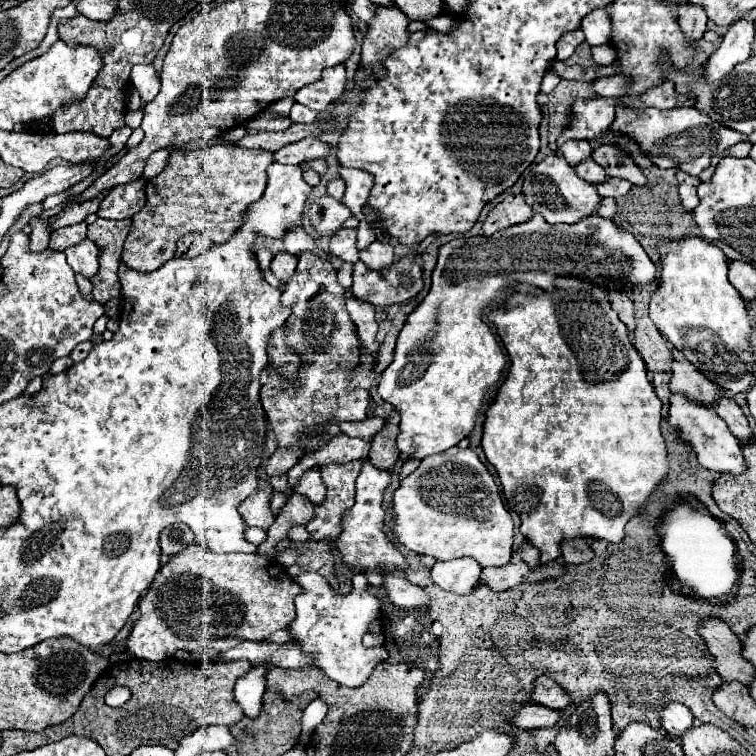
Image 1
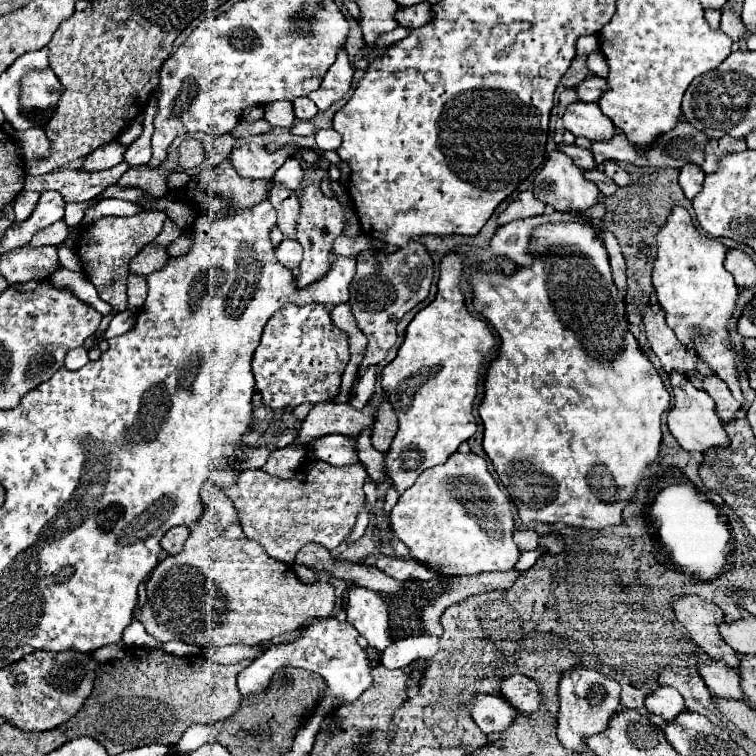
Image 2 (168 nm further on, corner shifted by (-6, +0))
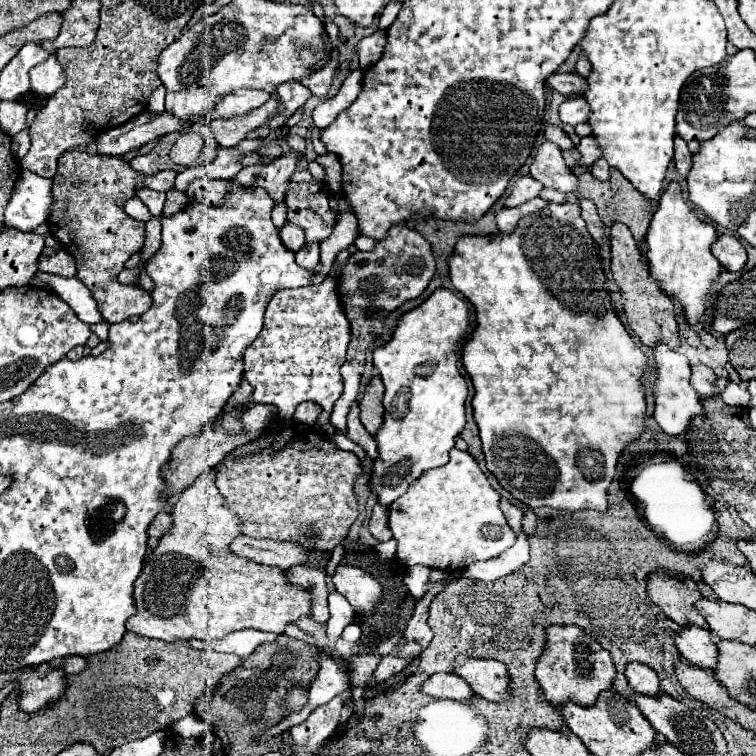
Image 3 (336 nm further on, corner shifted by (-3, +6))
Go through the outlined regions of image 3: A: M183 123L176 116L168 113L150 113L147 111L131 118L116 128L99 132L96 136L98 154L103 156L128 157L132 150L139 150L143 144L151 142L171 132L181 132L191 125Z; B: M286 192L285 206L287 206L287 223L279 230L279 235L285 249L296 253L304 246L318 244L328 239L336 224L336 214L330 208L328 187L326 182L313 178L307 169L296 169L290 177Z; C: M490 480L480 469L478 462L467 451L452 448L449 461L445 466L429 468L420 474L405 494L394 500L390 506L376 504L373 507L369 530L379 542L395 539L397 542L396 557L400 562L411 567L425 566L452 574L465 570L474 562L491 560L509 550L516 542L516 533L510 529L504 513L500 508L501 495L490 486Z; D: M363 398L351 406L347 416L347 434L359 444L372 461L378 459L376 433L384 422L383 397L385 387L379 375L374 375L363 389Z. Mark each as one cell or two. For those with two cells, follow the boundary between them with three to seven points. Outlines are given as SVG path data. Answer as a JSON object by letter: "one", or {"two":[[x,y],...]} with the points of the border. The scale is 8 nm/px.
{"A":"one","B":{"two":[[287,223],[297,225],[302,230],[305,243]]},"C":{"two":[[388,507],[388,527],[393,538]]},"D":{"two":[[358,402],[359,419],[363,426],[374,436]]}}

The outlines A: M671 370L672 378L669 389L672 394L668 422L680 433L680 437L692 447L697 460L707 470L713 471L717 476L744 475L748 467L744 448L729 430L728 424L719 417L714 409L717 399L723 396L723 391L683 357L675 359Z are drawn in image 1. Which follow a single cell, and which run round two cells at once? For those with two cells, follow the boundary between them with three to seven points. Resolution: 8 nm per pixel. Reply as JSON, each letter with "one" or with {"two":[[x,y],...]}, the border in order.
{"A":{"two":[[672,394],[680,393],[696,403],[709,405],[713,408]]}}

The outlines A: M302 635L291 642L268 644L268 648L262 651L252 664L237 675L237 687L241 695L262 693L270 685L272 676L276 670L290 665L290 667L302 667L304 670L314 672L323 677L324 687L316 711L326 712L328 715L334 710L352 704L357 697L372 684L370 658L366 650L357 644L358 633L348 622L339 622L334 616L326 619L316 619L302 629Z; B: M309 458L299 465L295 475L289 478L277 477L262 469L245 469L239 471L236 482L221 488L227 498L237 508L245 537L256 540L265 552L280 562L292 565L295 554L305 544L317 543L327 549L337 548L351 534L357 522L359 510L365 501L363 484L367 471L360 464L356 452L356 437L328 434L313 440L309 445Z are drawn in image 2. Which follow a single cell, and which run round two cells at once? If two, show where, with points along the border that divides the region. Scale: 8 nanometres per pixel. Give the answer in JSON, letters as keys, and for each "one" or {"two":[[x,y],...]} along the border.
{"A":"one","B":{"two":[[310,457],[323,459],[336,466],[358,462]]}}

